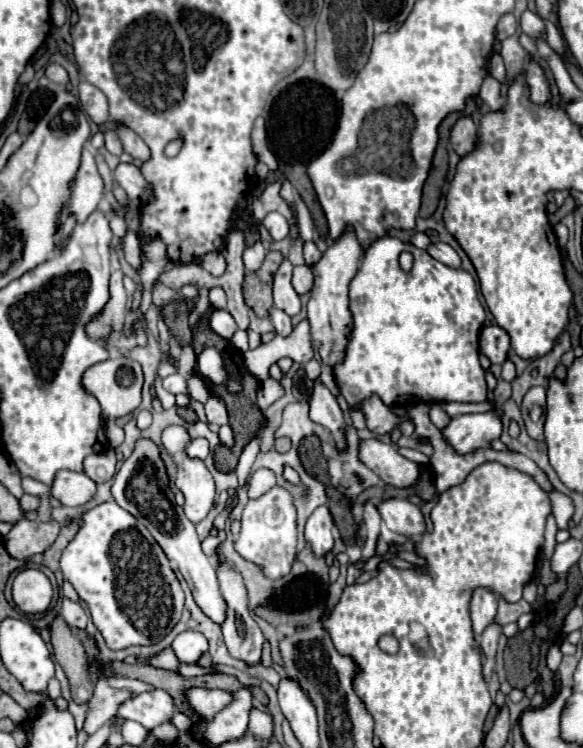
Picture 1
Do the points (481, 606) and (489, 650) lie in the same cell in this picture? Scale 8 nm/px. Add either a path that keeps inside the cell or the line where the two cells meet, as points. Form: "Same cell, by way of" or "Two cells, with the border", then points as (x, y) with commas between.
Two cells, with the border (477, 637), (482, 635), (482, 633), (493, 622), (495, 622)

